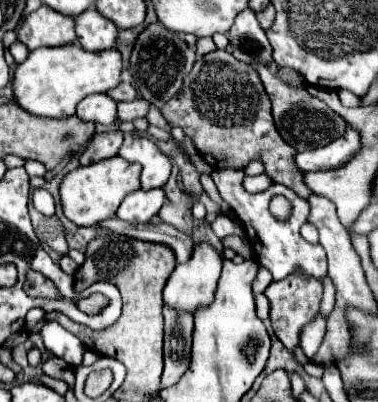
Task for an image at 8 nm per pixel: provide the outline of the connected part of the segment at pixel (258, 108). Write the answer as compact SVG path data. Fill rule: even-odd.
M213 50L197 58L191 72L183 78L179 96L171 98L161 108L161 114L169 126L183 128L211 168L245 168L251 160L261 160L273 182L291 188L301 198L311 194L311 190L303 186L301 170L295 170L295 162L291 162L291 158L295 158L295 150L283 142L273 124L269 98L259 74L253 66L239 62L231 52ZM233 96L237 96L237 102L227 106L229 100L235 100ZM255 122L259 122L259 132L253 130Z

